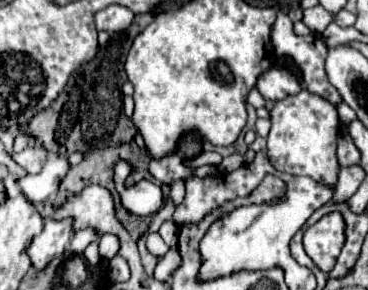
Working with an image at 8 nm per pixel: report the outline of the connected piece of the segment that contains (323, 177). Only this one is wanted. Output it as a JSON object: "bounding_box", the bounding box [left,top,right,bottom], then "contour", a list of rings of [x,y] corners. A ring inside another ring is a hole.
{"bounding_box":[267,89,341,185],"contour":[[[303,89],[297,95],[277,101],[269,111],[269,121],[271,131],[267,137],[267,155],[277,171],[291,175],[307,175],[325,185],[337,183],[339,163],[335,151],[341,123],[333,105]]]}

